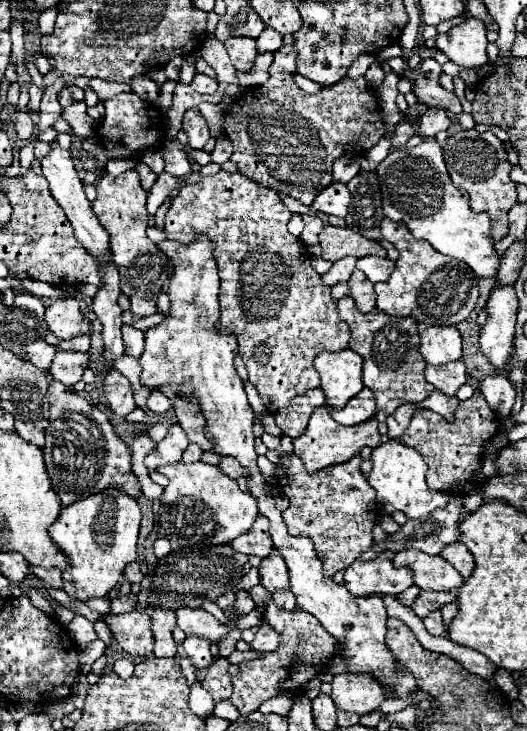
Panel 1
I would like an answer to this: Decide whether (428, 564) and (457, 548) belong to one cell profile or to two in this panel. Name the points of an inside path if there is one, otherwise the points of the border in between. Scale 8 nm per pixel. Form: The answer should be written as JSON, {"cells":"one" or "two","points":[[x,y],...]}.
{"cells":"two","points":[[441,554],[441,557],[449,561],[466,580]]}

